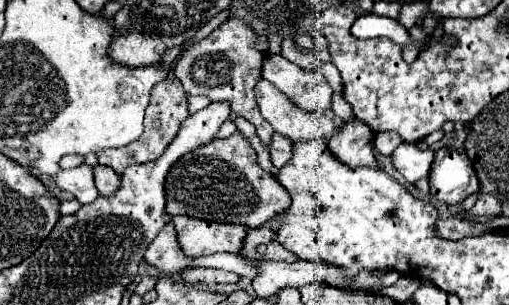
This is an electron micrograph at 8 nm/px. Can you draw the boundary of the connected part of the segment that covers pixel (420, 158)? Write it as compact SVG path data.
M399 144L391 154L391 162L405 176L405 180L413 184L419 178L429 176L433 152L421 150L417 144Z

